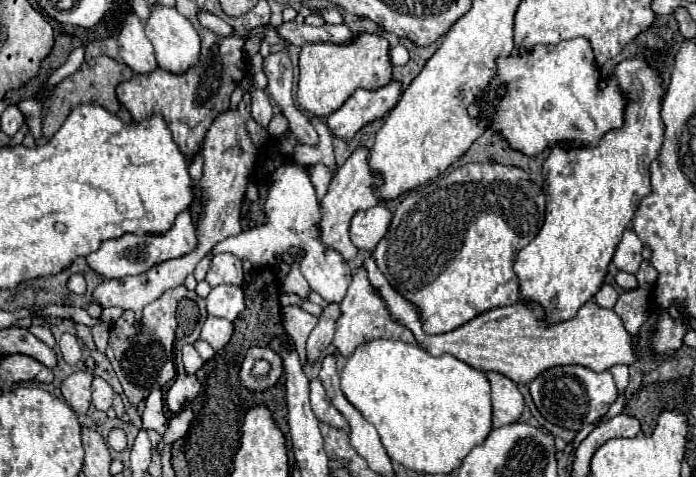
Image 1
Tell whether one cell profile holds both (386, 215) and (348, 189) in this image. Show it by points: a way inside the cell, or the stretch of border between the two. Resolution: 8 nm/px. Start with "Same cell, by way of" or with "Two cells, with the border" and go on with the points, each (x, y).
Two cells, with the border (359, 249), (354, 246), (350, 238), (351, 219), (360, 210), (368, 210), (368, 208), (385, 204)

